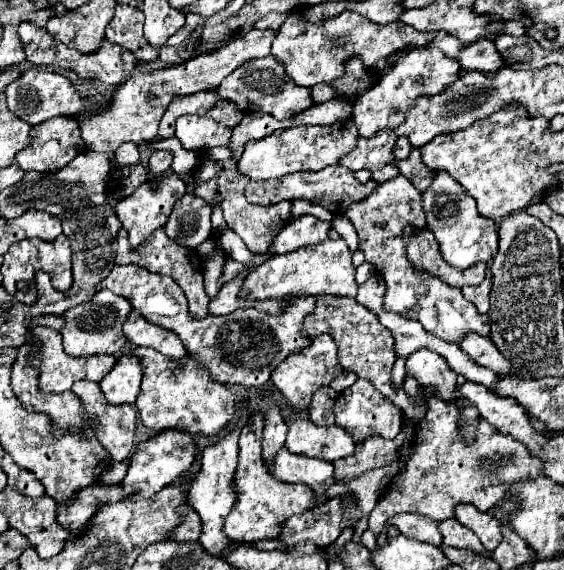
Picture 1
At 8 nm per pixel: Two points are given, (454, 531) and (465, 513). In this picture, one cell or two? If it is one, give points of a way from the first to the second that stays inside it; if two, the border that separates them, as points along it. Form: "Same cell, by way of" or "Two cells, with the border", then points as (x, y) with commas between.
Two cells, with the border (455, 518), (460, 524), (463, 524), (476, 534), (482, 546), (490, 554)

